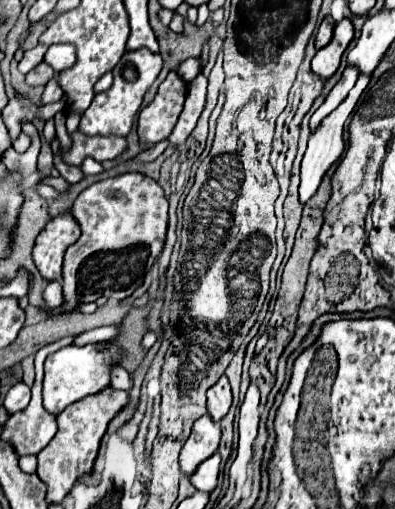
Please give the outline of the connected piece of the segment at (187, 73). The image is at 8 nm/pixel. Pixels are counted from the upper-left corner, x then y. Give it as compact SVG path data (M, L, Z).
M192 58L192 60L182 62L176 72L178 72L178 76L180 76L186 84L190 84L190 82L198 76L198 66L200 66L200 60L198 60L198 58Z

